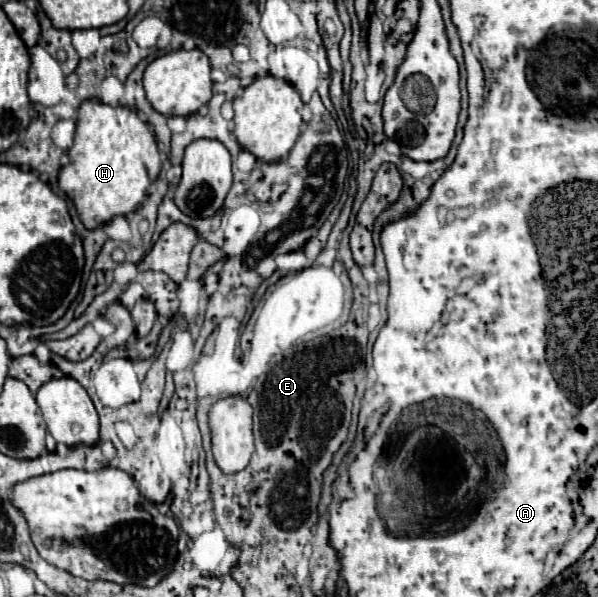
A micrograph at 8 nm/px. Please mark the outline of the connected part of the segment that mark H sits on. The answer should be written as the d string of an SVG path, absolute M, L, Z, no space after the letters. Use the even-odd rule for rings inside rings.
M95 99L81 103L75 141L67 155L69 163L59 171L59 187L73 199L79 219L87 229L101 227L115 215L135 211L145 199L145 189L161 171L157 141L137 111L123 105L105 105Z

